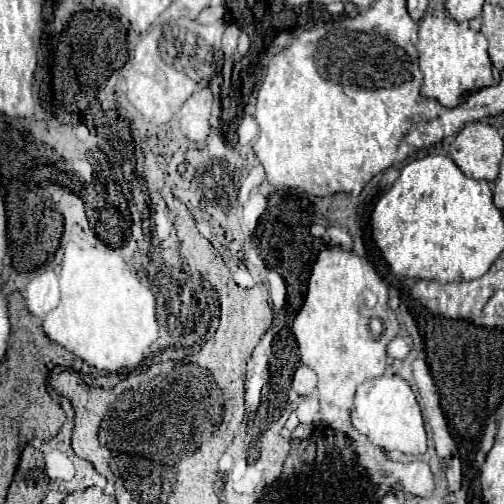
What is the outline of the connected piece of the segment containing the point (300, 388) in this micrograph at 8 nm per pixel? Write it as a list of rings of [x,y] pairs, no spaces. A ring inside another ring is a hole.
[[[301,365],[297,371],[295,371],[295,377],[293,377],[293,389],[305,397],[305,395],[313,395],[313,391],[317,389],[317,375],[311,367],[307,365]]]

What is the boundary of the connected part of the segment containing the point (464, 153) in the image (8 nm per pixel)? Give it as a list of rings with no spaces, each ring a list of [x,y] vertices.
[[[467,123],[449,147],[449,157],[471,179],[495,181],[503,157],[503,137],[485,123]]]

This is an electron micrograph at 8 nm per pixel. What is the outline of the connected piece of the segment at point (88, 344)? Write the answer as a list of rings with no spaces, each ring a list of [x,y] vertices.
[[[71,235],[71,239],[61,239],[61,245],[63,245],[63,261],[61,261],[59,279],[57,279],[55,271],[45,271],[49,285],[59,285],[59,281],[61,281],[61,303],[59,303],[57,309],[49,311],[49,313],[45,315],[45,319],[43,319],[43,331],[45,331],[45,335],[47,335],[51,341],[63,345],[67,351],[71,351],[71,353],[75,353],[77,357],[81,357],[85,363],[89,363],[89,365],[93,365],[93,367],[97,367],[97,369],[101,369],[101,371],[113,371],[113,373],[119,373],[121,369],[135,369],[135,367],[141,363],[141,359],[143,359],[145,349],[149,349],[149,347],[153,349],[151,353],[159,353],[160,351],[155,351],[157,337],[159,337],[159,333],[157,333],[159,327],[157,327],[157,317],[155,317],[155,297],[153,297],[153,291],[151,291],[149,279],[141,275],[141,269],[143,269],[143,267],[149,267],[147,257],[143,259],[143,253],[139,253],[139,251],[135,251],[135,249],[133,249],[133,257],[129,257],[129,255],[123,253],[121,249],[105,247],[105,243],[99,243],[99,241],[97,241],[97,243],[91,243],[91,235]]]

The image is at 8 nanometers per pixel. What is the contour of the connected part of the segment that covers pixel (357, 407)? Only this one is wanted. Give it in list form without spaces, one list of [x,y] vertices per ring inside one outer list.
[[[381,375],[357,387],[351,411],[353,427],[383,451],[401,451],[405,455],[423,455],[427,451],[427,435],[415,393],[399,375]]]

